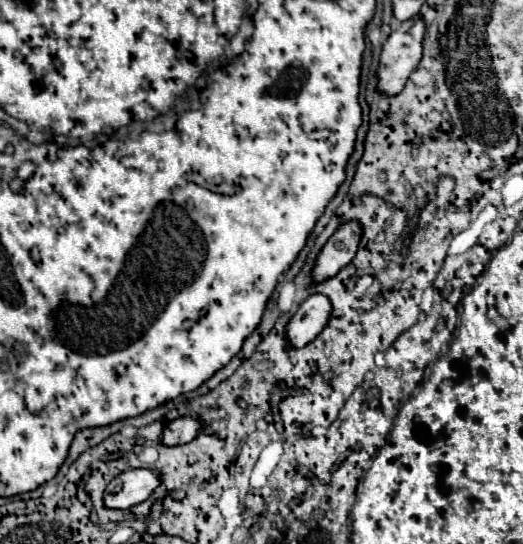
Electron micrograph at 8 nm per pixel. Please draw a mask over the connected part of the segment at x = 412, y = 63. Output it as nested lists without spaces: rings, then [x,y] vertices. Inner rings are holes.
[[[412,17],[400,23],[398,29],[390,33],[386,43],[382,45],[380,63],[378,63],[378,91],[388,97],[398,95],[410,73],[416,69],[422,57],[422,37],[424,23],[420,17]]]

